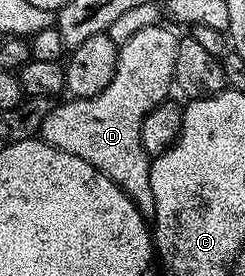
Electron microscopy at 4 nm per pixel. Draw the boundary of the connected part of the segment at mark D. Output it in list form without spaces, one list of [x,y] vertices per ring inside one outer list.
[[[164,24],[134,32],[120,46],[116,75],[107,88],[93,98],[72,98],[61,106],[53,105],[39,132],[39,137],[54,148],[70,152],[70,156],[78,156],[110,176],[145,216],[155,215],[156,209],[148,175],[150,156],[142,148],[142,120],[169,97],[168,89],[173,89],[177,41],[177,35],[172,35]]]

